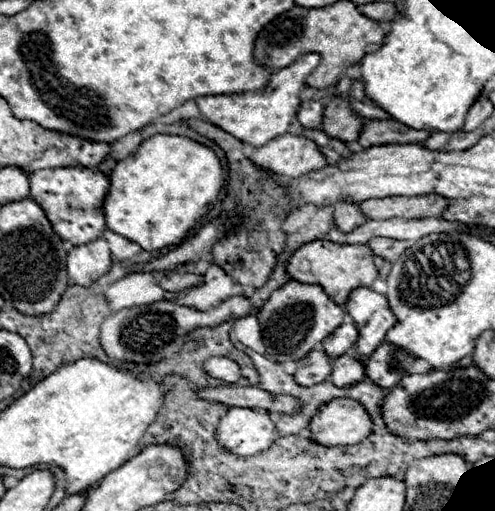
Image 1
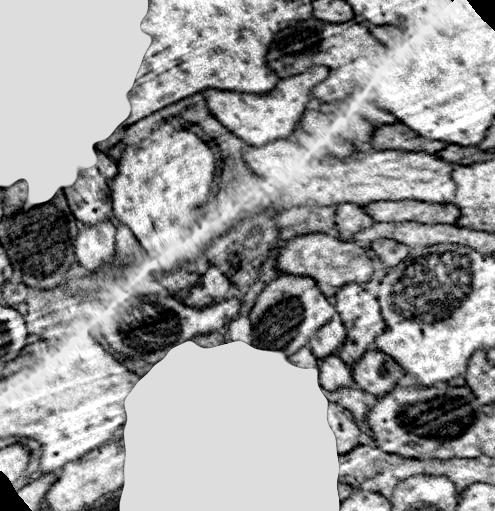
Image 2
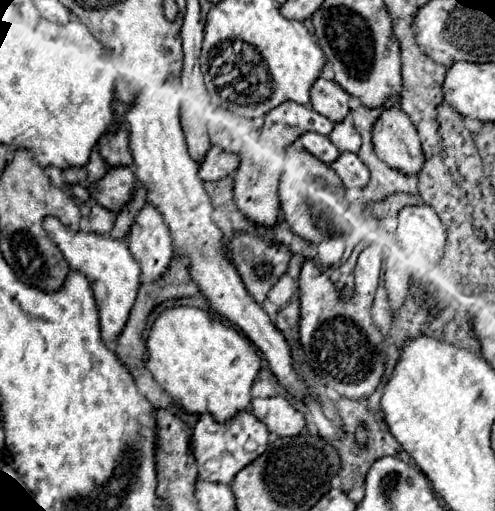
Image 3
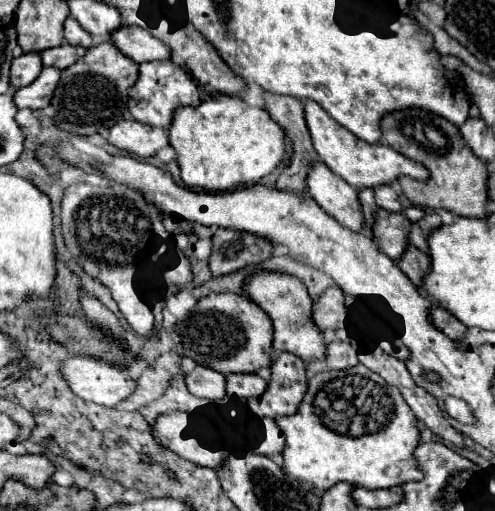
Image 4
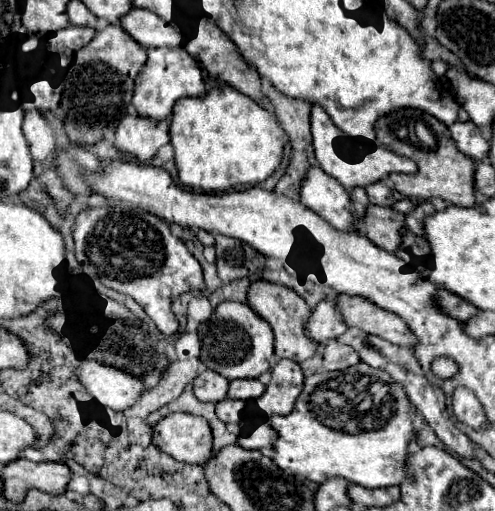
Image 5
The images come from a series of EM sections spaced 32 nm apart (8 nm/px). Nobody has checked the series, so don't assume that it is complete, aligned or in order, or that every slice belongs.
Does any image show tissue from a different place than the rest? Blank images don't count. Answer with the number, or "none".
none

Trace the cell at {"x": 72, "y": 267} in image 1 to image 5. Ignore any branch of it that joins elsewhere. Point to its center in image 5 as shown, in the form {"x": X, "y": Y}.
{"x": 144, "y": 138}

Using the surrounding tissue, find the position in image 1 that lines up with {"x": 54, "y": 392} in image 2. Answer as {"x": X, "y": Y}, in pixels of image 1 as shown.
{"x": 64, "y": 421}

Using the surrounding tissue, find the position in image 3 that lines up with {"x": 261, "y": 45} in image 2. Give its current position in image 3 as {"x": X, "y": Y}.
{"x": 43, "y": 295}

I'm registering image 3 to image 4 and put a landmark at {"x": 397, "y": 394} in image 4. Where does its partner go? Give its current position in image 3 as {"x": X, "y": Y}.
{"x": 205, "y": 59}

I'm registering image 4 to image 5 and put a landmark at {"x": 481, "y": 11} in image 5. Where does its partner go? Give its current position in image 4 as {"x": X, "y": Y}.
{"x": 491, "y": 3}

